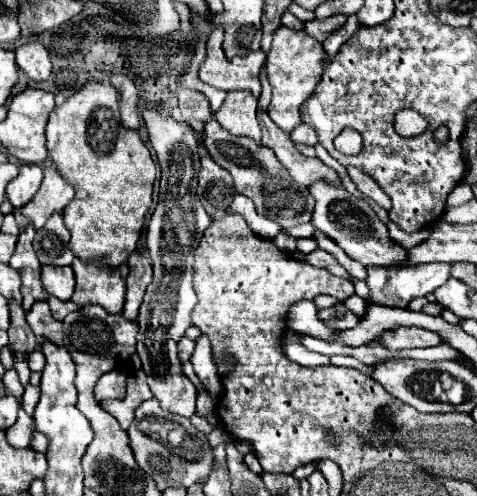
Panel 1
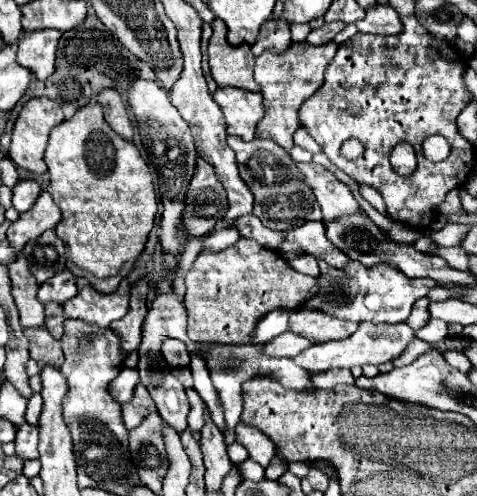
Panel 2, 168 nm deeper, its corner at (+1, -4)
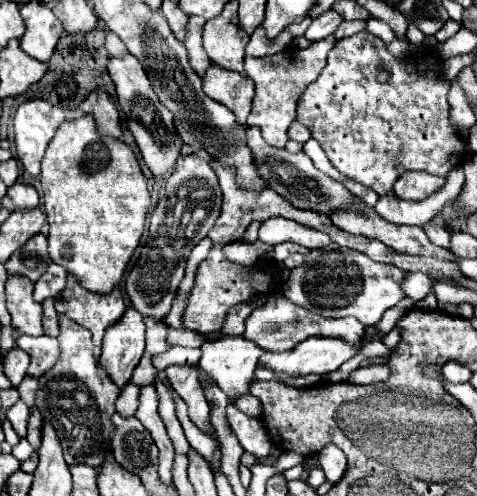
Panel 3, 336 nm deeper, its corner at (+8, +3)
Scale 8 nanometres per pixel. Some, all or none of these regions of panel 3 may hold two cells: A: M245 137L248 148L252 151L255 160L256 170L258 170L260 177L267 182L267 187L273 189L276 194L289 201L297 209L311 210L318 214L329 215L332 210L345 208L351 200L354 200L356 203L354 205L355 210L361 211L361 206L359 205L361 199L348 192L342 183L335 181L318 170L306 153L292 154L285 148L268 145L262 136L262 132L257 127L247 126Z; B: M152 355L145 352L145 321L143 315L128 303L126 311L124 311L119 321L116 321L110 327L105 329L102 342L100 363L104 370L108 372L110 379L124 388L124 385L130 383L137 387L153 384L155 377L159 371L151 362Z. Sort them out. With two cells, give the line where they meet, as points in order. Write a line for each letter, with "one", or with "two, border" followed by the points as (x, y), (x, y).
A: one
B: two, border (145, 353), (139, 358), (132, 369), (128, 379), (129, 382)

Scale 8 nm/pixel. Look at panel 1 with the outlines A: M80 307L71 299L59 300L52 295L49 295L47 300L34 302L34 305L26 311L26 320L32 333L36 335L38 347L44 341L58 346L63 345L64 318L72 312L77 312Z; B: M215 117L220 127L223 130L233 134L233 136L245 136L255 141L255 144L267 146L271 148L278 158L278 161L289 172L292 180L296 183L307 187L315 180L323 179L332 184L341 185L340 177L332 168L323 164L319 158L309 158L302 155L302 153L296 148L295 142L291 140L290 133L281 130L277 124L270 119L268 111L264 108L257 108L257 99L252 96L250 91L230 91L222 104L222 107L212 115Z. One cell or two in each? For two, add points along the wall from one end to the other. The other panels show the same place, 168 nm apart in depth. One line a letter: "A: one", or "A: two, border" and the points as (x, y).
A: two, border (47, 300), (51, 314), (56, 319), (62, 321)
B: two, border (257, 108), (256, 118), (261, 132), (261, 144)

